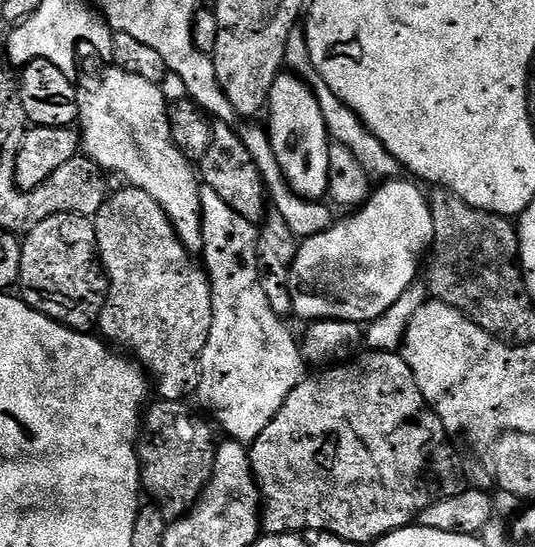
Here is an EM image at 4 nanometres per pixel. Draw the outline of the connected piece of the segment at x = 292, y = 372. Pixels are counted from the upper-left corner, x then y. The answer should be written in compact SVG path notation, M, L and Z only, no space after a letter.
M203 185L201 253L206 254L204 266L209 273L212 288L212 332L208 332L208 344L204 344L200 363L202 375L196 398L202 401L201 409L215 423L218 421L222 425L227 439L243 444L253 444L260 432L264 432L264 428L272 424L276 412L280 412L284 400L302 383L308 370L299 339L294 339L293 332L282 323L285 321L280 320L280 315L266 299L260 281L257 240L258 230L255 223L232 212L232 208L228 208L228 204L224 204L224 200L220 200L216 192L212 192L212 188Z

